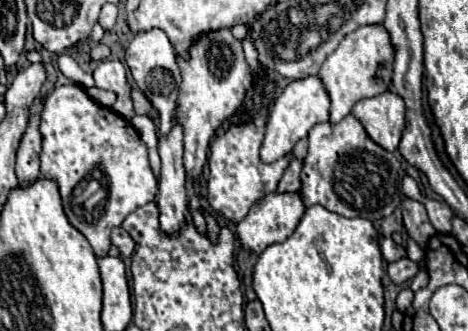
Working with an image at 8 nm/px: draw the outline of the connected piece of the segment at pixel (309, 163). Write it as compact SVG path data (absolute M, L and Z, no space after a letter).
M350 114L336 126L330 122L314 126L308 140L308 154L302 164L298 188L298 196L302 198L304 206L320 204L326 210L346 218L360 216L370 222L378 222L388 218L402 202L404 170L398 158L392 152L376 146L360 122L356 122L356 118Z

